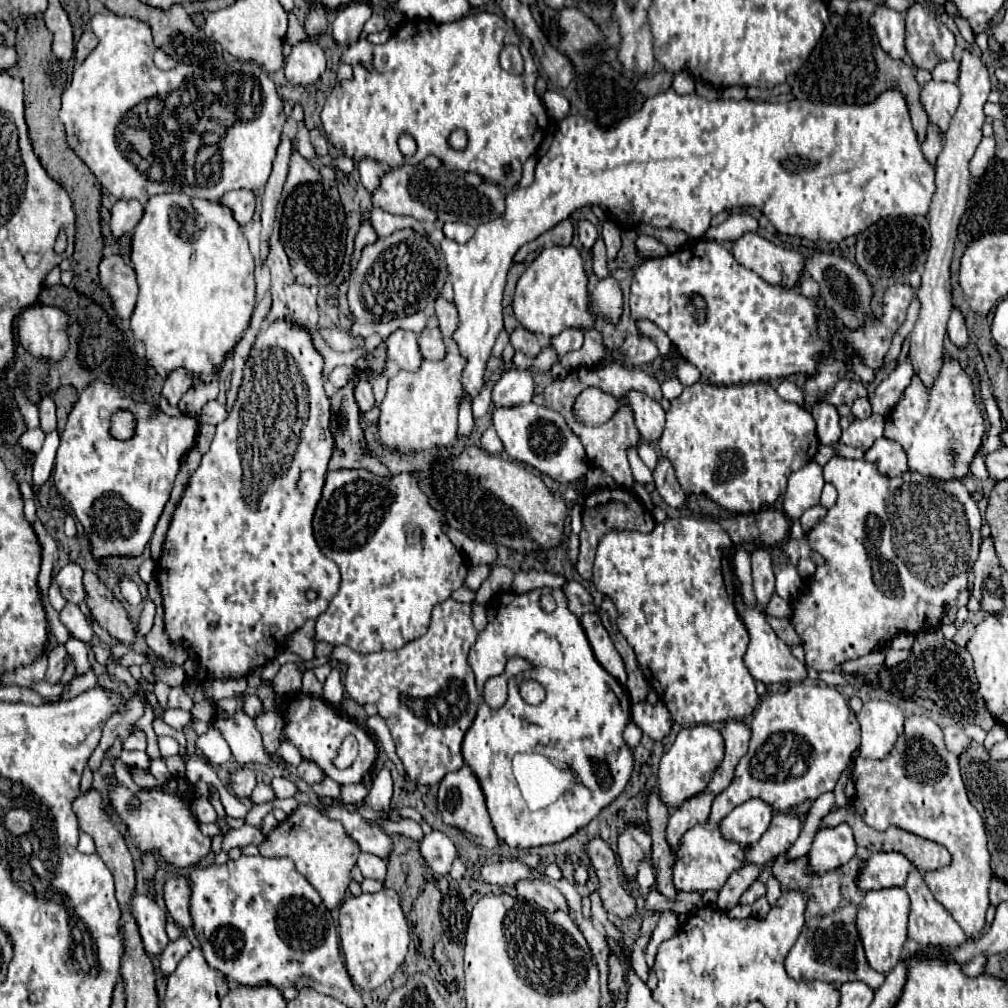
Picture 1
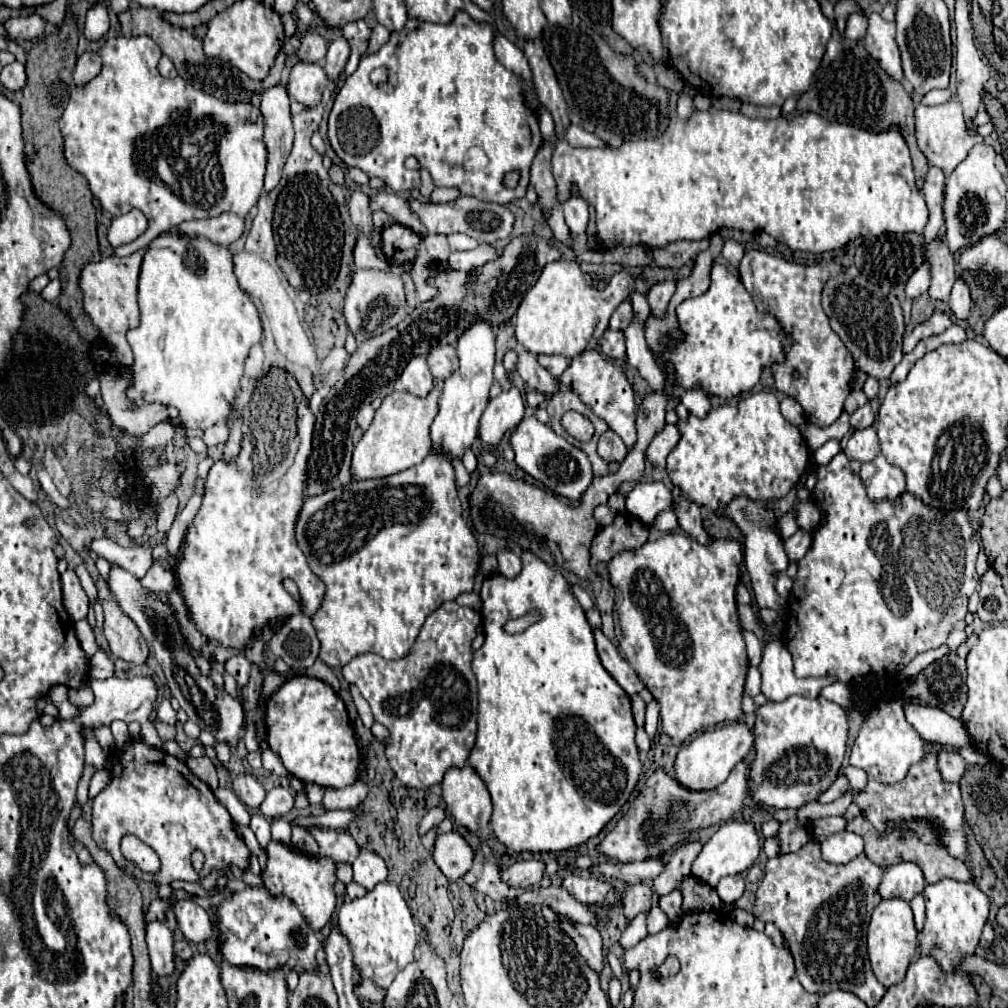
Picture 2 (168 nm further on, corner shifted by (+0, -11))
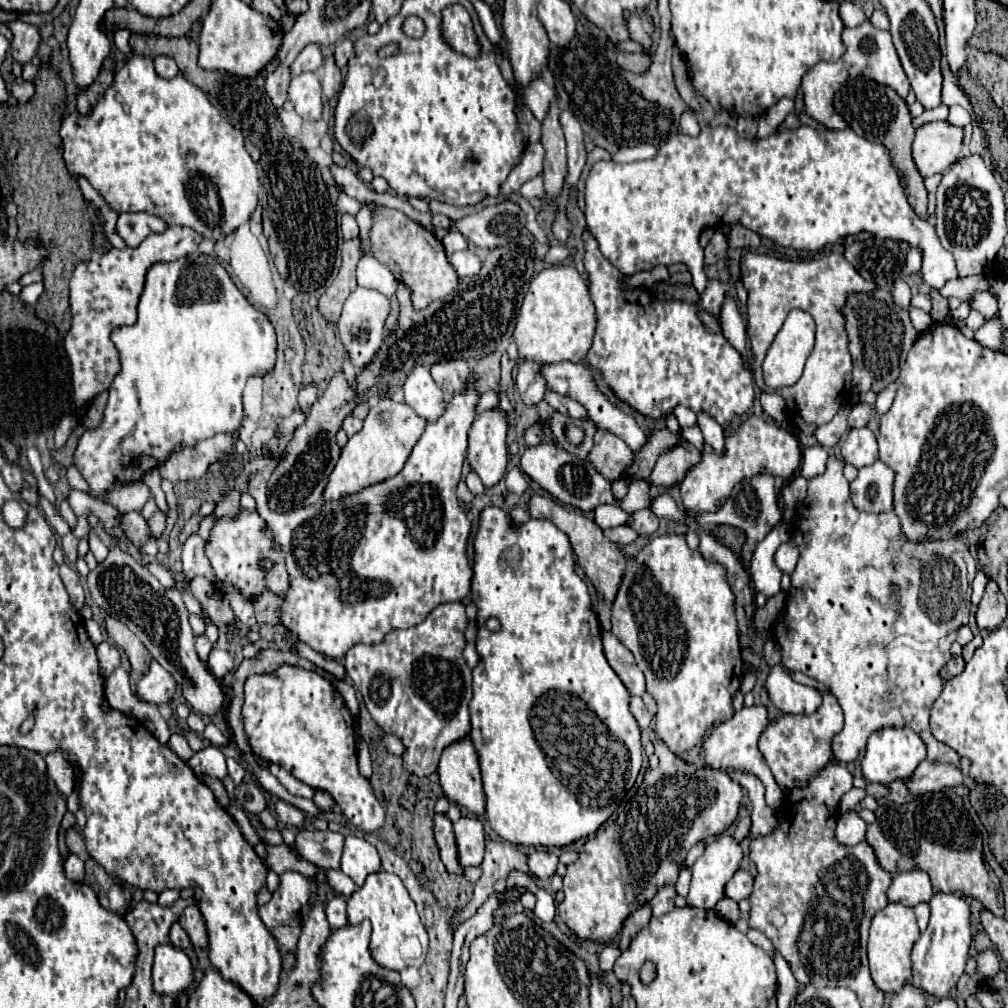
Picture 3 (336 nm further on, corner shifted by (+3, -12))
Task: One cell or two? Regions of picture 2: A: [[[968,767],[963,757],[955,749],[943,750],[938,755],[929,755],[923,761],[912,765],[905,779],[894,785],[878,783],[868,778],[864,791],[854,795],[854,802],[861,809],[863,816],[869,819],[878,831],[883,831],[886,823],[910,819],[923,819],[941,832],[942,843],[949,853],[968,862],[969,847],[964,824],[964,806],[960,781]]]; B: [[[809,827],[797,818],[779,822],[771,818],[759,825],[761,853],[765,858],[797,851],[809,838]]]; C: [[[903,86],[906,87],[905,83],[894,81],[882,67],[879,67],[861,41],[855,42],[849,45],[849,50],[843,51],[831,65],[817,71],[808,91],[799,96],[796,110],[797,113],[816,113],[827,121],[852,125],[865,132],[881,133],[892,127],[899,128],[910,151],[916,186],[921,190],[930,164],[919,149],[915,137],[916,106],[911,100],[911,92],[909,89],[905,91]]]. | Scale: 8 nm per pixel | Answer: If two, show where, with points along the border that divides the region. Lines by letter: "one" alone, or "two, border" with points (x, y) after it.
A: two, border (936, 756), (935, 762), (940, 776), (948, 782), (957, 782), (959, 784)
B: two, border (781, 822), (777, 831), (780, 853)
C: one

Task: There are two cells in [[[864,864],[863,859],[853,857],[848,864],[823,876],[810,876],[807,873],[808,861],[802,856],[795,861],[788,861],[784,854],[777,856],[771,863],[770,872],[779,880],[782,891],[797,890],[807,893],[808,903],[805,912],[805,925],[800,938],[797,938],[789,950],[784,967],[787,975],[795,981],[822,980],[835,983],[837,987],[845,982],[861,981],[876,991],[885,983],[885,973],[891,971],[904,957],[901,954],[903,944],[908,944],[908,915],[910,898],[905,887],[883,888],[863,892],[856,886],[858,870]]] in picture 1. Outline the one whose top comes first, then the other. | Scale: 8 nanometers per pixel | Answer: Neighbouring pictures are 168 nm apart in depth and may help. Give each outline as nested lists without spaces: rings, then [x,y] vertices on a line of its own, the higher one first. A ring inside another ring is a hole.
[[[781,854],[771,863],[770,872],[779,880],[782,891],[799,889],[807,893],[808,897],[805,925],[800,938],[797,938],[784,960],[787,975],[793,980],[822,980],[835,983],[837,987],[845,982],[861,981],[874,991],[885,983],[885,973],[874,970],[867,963],[856,929],[856,915],[864,895],[856,886],[856,876],[863,864],[863,859],[853,857],[839,869],[823,873],[823,876],[810,876],[807,873],[806,856],[788,861],[785,855]]]
[[[905,887],[883,888],[882,890],[870,890],[864,892],[861,902],[859,903],[856,915],[856,929],[859,939],[863,945],[864,956],[871,968],[878,972],[887,973],[891,971],[900,960],[904,957],[901,954],[903,944],[908,944],[908,915],[910,910],[910,898]]]

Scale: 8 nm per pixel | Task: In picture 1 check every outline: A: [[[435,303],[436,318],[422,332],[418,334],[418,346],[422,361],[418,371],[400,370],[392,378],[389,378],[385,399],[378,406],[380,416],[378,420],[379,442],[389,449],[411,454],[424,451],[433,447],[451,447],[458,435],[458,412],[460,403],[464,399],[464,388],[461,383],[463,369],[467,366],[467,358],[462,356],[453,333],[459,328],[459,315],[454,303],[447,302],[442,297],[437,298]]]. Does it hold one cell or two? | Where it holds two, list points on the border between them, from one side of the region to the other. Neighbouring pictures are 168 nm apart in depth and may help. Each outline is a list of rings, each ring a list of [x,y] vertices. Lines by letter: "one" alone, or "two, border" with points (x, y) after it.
A: two, border (435, 321), (445, 347), (444, 355), (438, 360), (422, 359)

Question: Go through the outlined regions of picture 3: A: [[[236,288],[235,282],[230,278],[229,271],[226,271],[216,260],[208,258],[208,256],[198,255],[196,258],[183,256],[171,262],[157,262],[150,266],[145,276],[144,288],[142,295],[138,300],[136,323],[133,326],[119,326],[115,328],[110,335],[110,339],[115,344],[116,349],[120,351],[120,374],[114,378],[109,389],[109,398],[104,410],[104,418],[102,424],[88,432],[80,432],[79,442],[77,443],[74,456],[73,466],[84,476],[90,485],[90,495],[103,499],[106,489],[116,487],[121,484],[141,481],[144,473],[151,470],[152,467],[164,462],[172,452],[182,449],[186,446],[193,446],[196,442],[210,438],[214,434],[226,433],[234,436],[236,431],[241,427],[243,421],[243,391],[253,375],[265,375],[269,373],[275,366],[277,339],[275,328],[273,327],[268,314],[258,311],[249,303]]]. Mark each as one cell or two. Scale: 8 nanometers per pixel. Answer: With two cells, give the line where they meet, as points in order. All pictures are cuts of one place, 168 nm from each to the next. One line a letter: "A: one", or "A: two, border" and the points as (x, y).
A: one

